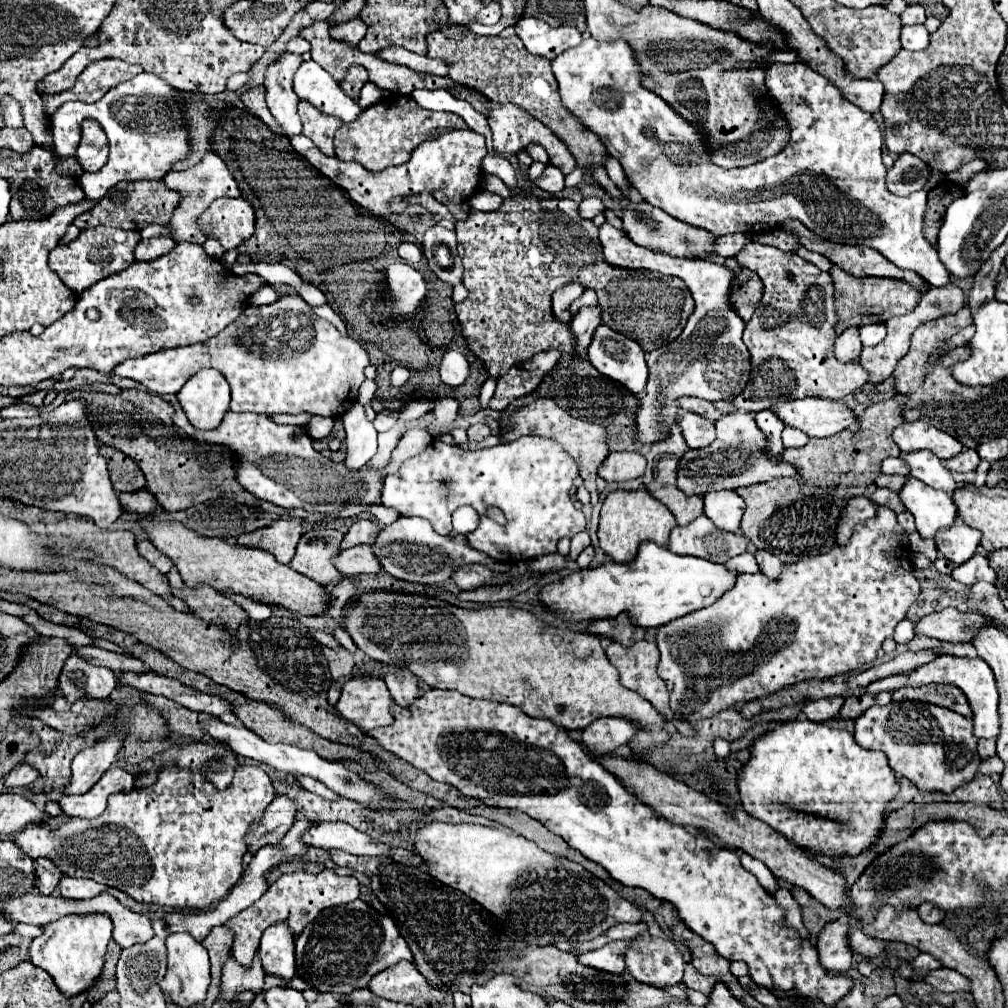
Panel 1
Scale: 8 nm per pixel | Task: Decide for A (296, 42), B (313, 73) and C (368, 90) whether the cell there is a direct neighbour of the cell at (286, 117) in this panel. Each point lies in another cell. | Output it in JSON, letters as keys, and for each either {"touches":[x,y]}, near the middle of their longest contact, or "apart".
{"A":{"touches":[289,53]},"B":{"touches":[292,82]},"C":"apart"}

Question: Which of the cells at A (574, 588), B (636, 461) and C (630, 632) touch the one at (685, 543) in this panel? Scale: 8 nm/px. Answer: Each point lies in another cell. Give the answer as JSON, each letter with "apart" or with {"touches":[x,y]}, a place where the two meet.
{"A":{"touches":[695,556]},"B":"apart","C":"apart"}

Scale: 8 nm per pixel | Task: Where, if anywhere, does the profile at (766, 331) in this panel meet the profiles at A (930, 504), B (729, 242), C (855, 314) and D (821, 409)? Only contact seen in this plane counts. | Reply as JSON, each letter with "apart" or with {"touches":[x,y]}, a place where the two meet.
{"A":"apart","B":{"touches":[743,247]},"C":{"touches":[834,302]},"D":{"touches":[805,397]}}

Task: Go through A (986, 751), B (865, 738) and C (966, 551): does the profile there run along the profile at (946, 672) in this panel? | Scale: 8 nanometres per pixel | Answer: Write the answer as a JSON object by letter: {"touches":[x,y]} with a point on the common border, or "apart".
{"A":{"touches":[987,737]},"B":{"touches":[973,730]},"C":"apart"}

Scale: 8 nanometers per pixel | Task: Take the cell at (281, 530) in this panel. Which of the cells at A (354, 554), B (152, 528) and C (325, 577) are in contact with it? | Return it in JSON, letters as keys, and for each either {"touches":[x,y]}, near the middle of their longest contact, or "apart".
{"A":"apart","B":{"touches":[264,550]},"C":{"touches":[295,548]}}

